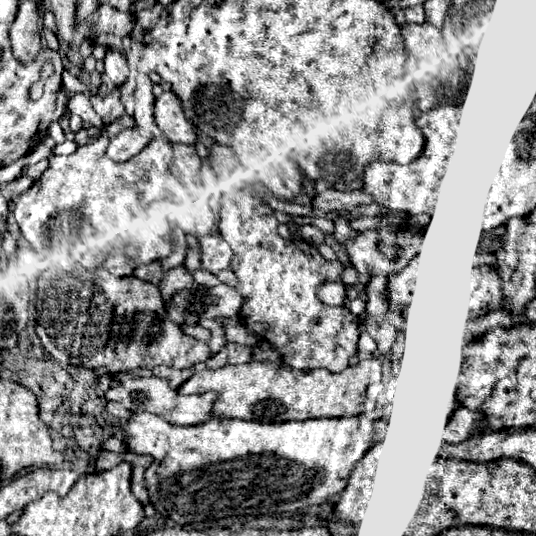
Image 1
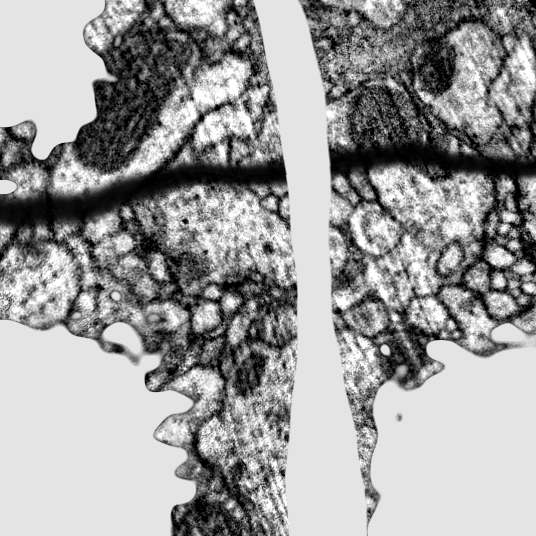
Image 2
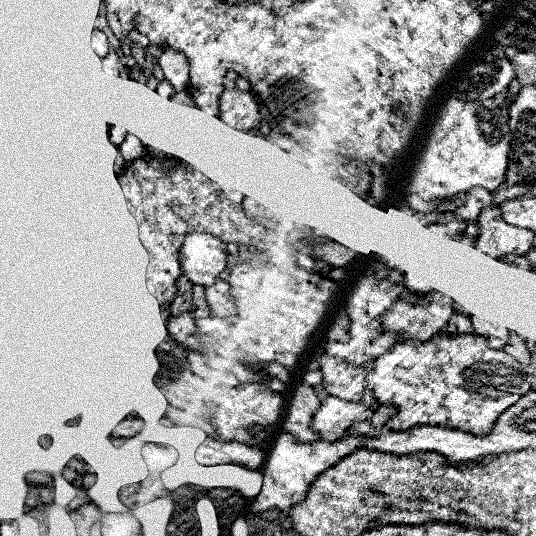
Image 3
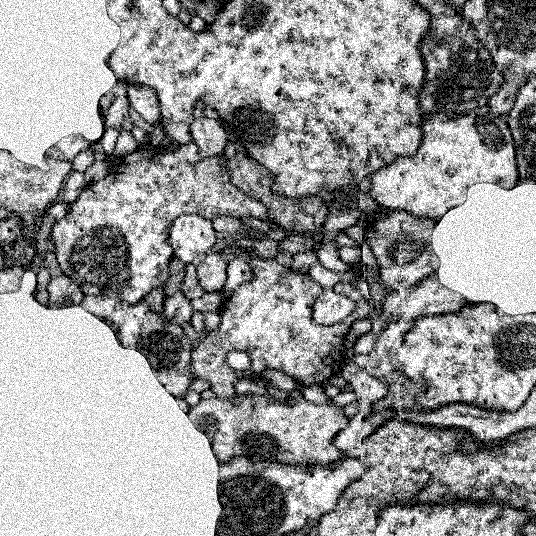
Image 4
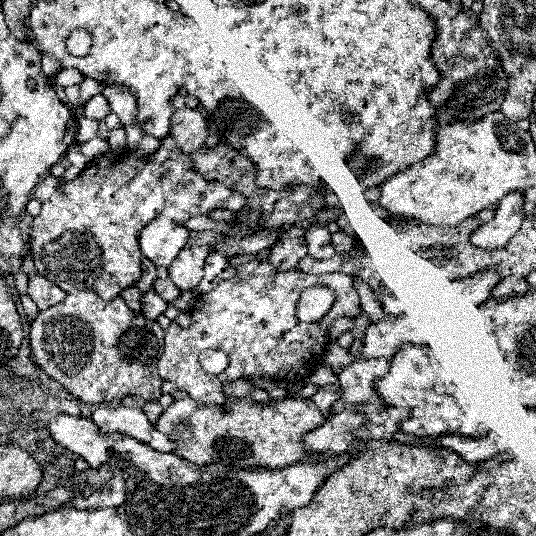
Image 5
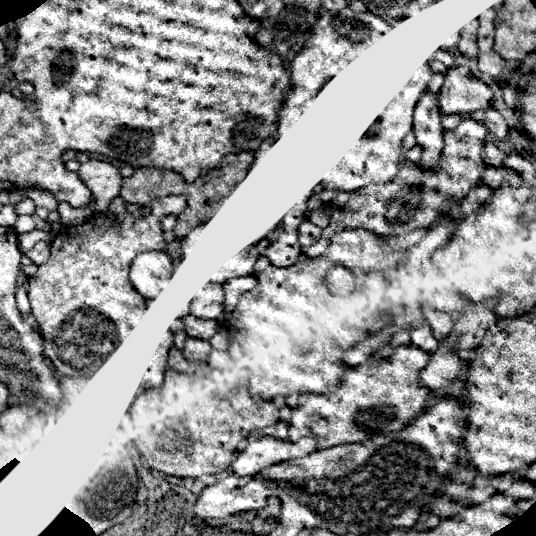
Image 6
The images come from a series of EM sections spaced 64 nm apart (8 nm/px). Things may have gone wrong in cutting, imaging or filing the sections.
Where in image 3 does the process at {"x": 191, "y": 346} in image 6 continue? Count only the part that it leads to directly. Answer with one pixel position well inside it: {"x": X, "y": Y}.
{"x": 181, "y": 328}

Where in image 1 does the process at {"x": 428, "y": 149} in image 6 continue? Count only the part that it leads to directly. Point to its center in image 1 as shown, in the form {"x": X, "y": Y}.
{"x": 480, "y": 291}

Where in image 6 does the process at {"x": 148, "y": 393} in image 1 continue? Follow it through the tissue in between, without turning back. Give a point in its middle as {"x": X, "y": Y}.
{"x": 267, "y": 451}

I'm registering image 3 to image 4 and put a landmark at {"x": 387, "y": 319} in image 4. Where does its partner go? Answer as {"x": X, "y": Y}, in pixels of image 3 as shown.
{"x": 357, "y": 343}

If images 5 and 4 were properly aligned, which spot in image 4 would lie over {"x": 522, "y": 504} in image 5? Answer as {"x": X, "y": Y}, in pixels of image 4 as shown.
{"x": 527, "y": 482}

